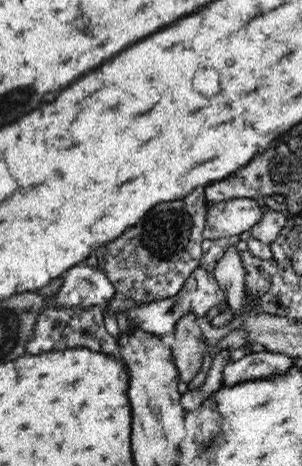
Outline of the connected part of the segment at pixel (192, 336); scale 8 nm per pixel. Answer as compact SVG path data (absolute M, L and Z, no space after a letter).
M184 312L184 316L176 323L174 334L168 340L174 365L183 383L191 382L200 372L208 346L197 319L193 312L188 312L188 314Z

